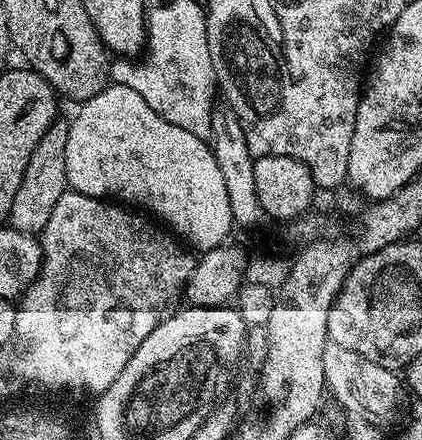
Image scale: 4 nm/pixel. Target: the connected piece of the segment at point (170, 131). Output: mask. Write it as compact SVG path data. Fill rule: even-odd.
M109 83L79 109L80 114L71 118L66 139L66 175L75 192L85 193L87 197L115 199L129 206L141 205L153 213L153 218L161 217L173 234L179 235L189 246L197 245L200 251L216 248L229 240L228 232L234 229L230 195L226 195L226 183L222 171L218 171L216 154L205 138L190 135L190 131L182 131L182 127L174 127L174 123L162 119L162 115L152 110L138 91L130 91L130 87Z

